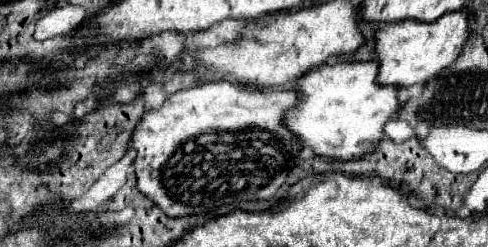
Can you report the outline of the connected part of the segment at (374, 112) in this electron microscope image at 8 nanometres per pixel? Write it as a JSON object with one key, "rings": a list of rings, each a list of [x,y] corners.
{"rings":[[[342,61],[328,63],[314,71],[308,71],[296,89],[302,93],[302,101],[286,113],[286,125],[294,135],[300,137],[304,147],[314,149],[316,155],[330,157],[334,161],[350,161],[364,155],[370,155],[372,149],[384,139],[384,125],[398,115],[402,109],[400,103],[400,87],[396,85],[380,85],[376,83],[378,61]]]}

